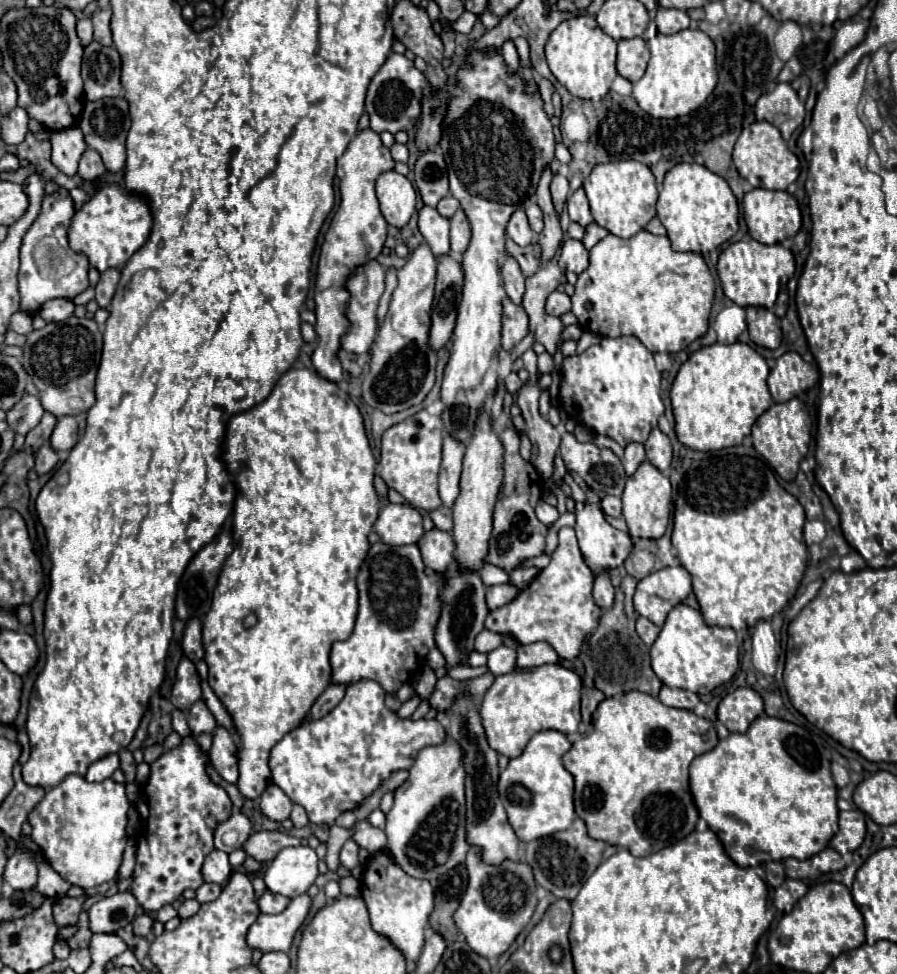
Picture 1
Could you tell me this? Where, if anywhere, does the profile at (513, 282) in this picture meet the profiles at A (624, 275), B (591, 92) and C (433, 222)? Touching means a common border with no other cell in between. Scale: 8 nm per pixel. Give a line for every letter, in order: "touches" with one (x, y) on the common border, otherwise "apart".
A: apart
B: apart
C: apart

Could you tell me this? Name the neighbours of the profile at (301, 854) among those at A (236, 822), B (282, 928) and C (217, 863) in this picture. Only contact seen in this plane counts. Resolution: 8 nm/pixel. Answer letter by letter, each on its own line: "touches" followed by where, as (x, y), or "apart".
A: apart
B: touches (298, 895)
C: apart

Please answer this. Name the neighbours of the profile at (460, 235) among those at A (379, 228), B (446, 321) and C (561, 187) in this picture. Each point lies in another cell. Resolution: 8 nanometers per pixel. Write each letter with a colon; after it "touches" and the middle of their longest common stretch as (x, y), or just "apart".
A: apart
B: touches (454, 257)
C: apart

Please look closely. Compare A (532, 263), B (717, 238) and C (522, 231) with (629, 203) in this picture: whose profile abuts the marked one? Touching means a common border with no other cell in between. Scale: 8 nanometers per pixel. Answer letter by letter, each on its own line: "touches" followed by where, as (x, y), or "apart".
A: apart
B: touches (656, 202)
C: apart

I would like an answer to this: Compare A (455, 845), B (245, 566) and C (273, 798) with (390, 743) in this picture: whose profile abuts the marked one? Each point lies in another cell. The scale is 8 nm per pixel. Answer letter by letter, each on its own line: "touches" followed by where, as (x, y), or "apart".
A: touches (422, 749)
B: touches (276, 743)
C: touches (283, 791)

